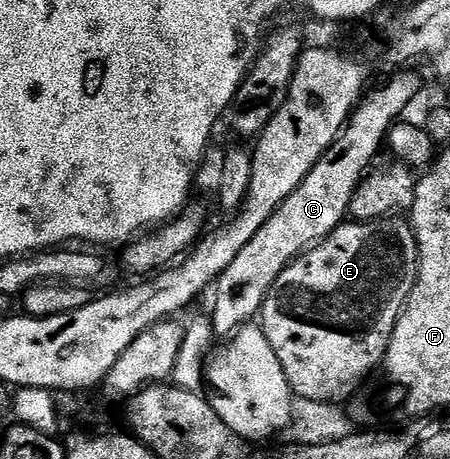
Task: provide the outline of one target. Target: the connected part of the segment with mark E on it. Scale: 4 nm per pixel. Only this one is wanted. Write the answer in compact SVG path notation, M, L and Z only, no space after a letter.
M403 216L378 218L376 222L344 221L343 225L336 228L319 245L312 246L306 254L299 255L295 261L291 262L285 268L285 272L277 278L270 293L267 294L267 298L263 301L261 325L265 336L269 340L269 344L273 344L273 352L277 352L277 360L281 360L281 368L285 368L285 376L289 380L292 391L299 398L321 400L322 402L333 402L336 404L342 403L344 401L342 398L349 397L348 399L350 399L376 373L377 367L382 363L383 357L387 354L387 349L391 343L397 320L401 316L401 312L405 308L405 304L409 300L409 296L413 292L418 279L419 245L415 239L415 232L411 228L410 221Z

